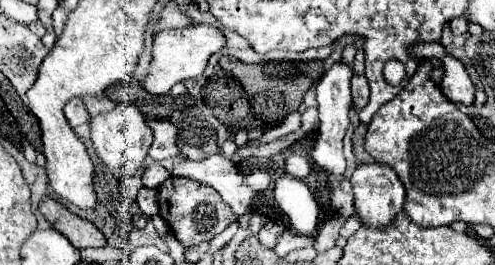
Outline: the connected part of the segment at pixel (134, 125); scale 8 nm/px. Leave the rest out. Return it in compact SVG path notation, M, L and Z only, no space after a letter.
M117 105L113 111L97 115L91 119L91 141L97 157L105 163L107 171L115 177L127 177L141 171L141 163L149 153L149 147L153 143L153 133L145 125L145 117L141 111L133 105Z

